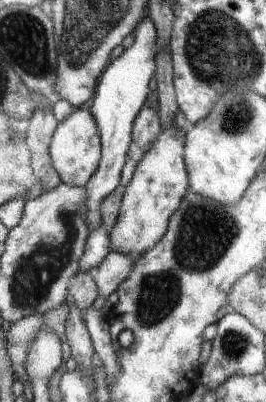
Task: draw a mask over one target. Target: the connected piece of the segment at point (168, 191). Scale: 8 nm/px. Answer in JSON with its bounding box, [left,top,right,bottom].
[109,122,189,259]

